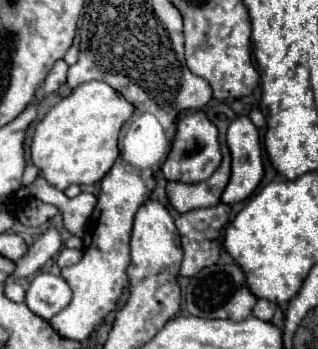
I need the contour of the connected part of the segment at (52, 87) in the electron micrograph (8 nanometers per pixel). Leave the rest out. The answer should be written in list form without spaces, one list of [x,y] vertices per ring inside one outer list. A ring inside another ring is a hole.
[[[58,61],[52,71],[48,73],[46,77],[46,83],[44,83],[44,91],[46,93],[54,93],[64,81],[66,81],[66,71],[68,71],[68,65],[64,61]]]

